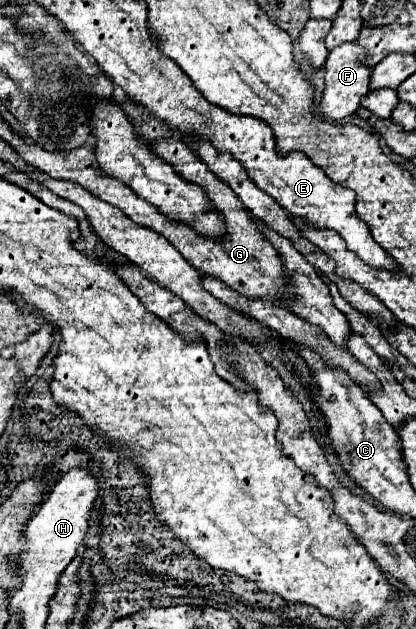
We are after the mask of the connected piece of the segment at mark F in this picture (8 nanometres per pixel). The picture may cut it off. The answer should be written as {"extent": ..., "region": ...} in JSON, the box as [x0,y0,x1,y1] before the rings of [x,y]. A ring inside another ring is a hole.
{"extent":[322,42,372,120],"region":[[[346,42],[336,46],[326,60],[326,90],[322,96],[322,114],[328,120],[342,120],[352,116],[360,108],[360,100],[370,92],[372,68],[366,62],[366,48],[360,48],[356,42]]]}

